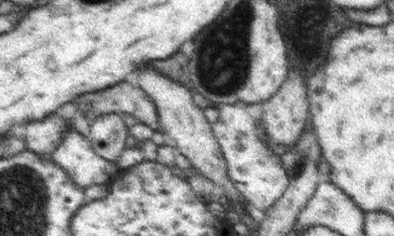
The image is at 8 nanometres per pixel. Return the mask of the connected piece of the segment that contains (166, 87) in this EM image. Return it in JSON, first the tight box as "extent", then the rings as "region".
{"extent":[137,64,248,210],"region":[[[141,64],[137,68],[137,74],[139,74],[137,84],[155,103],[161,131],[174,140],[178,152],[186,156],[200,174],[224,188],[229,200],[237,202],[235,199],[240,198],[241,206],[247,210],[248,204],[244,201],[244,197],[228,177],[227,161],[223,156],[220,144],[217,142],[217,137],[213,134],[212,124],[207,121],[202,109],[194,101],[193,92],[182,83],[171,80],[161,72],[150,68],[149,65]]]}

